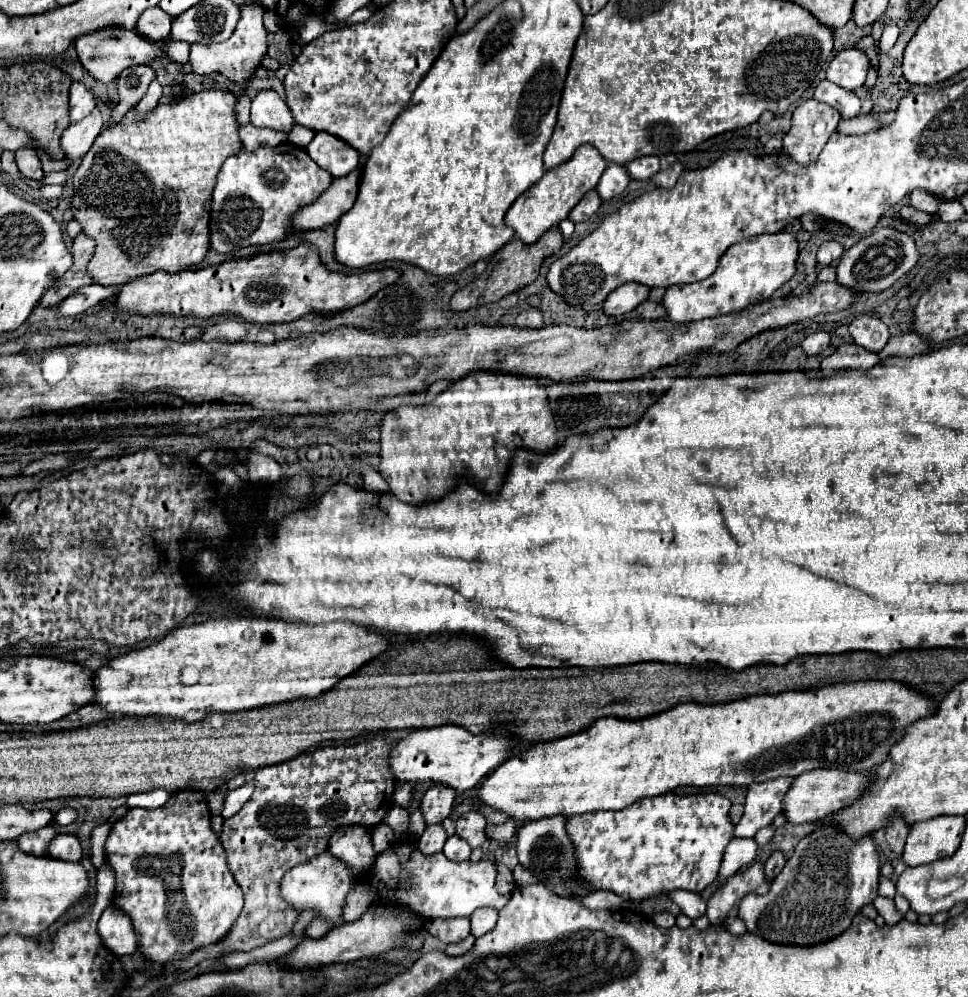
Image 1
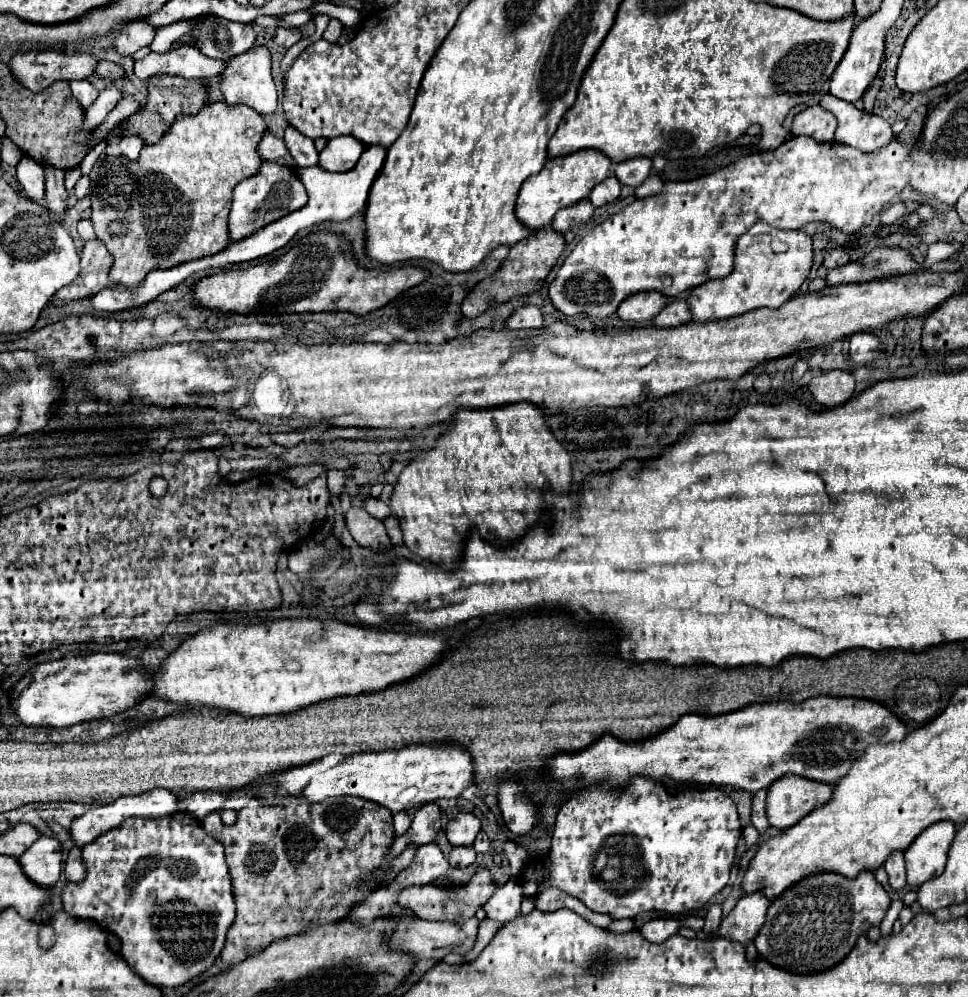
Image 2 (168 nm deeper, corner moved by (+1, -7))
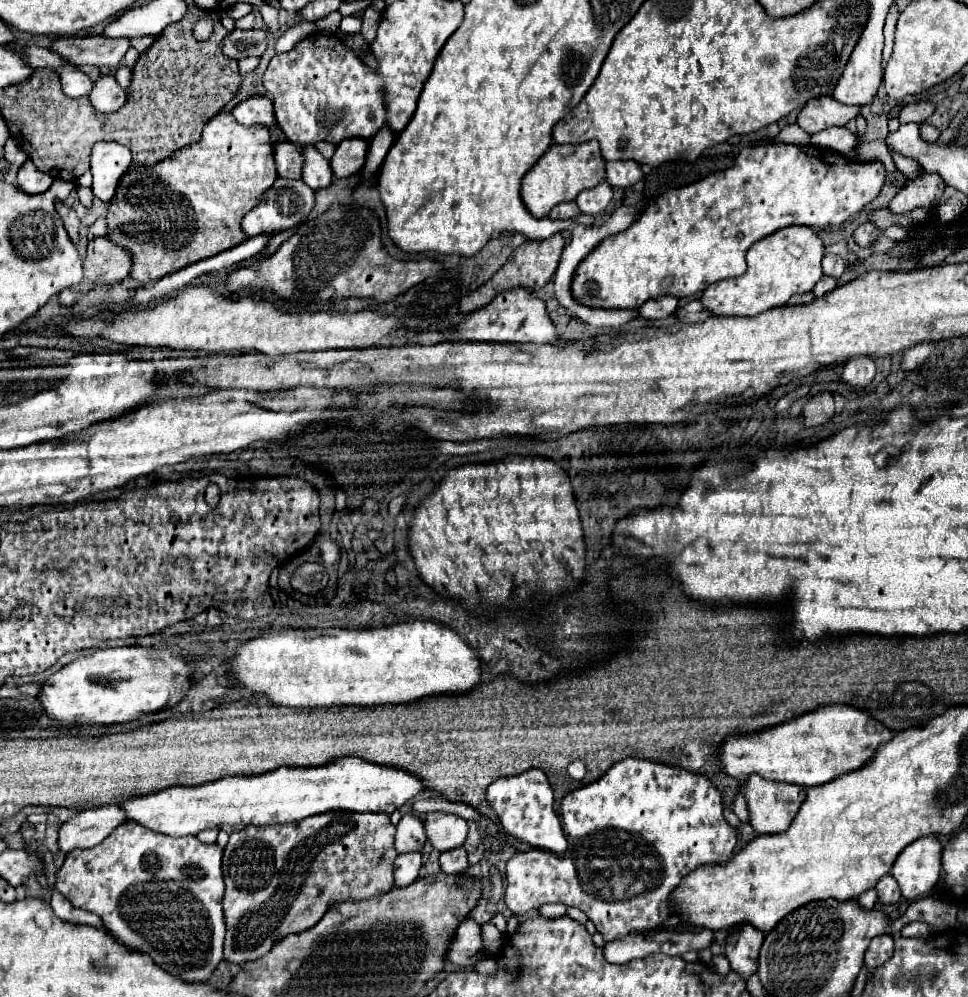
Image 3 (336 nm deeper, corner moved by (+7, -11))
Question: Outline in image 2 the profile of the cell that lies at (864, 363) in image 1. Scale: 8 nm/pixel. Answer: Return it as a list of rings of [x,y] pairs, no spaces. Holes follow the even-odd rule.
[[[827,370],[811,380],[809,390],[819,404],[839,406],[853,396],[855,378],[845,370]]]

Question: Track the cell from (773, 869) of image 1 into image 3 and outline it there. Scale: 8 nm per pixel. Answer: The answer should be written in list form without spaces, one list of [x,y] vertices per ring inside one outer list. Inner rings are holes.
[[[735,926],[727,936],[727,960],[731,962],[731,970],[737,972],[743,980],[757,972],[759,946],[763,944],[765,934],[755,930],[753,926]]]

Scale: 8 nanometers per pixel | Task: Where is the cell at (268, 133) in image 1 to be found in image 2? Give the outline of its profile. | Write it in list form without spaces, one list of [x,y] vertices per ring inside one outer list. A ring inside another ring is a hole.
[[[271,130],[263,132],[263,138],[259,140],[257,148],[259,148],[257,152],[259,152],[259,156],[261,156],[263,160],[271,160],[271,162],[279,162],[279,164],[287,164],[287,166],[297,168],[295,162],[293,162],[293,158],[289,156],[289,150],[285,148],[283,140],[277,138]]]

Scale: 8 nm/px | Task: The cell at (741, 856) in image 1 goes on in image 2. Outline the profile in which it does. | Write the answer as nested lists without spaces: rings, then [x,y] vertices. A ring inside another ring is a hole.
[[[711,904],[707,910],[707,916],[705,916],[705,928],[703,928],[705,934],[715,936],[719,922],[721,922],[721,904]]]

